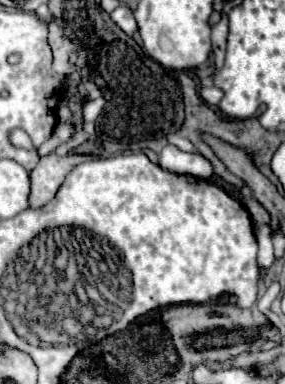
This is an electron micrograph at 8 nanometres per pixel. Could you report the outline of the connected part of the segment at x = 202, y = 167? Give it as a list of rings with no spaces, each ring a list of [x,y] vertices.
[[[167,144],[159,154],[159,166],[177,172],[177,174],[191,174],[195,178],[209,180],[213,176],[213,164],[203,154],[183,152],[173,144]]]

